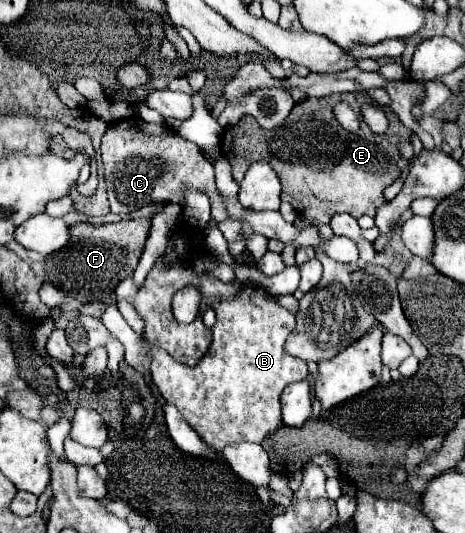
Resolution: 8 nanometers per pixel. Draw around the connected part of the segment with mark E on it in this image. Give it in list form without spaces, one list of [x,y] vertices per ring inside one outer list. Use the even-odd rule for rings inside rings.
[[[344,93],[344,95],[330,95],[330,97],[320,97],[320,99],[314,99],[314,97],[308,97],[300,103],[294,105],[294,109],[290,111],[290,115],[276,127],[276,129],[262,129],[254,117],[242,117],[242,121],[238,125],[234,125],[232,129],[224,131],[222,135],[222,155],[228,159],[228,163],[232,165],[232,175],[234,175],[234,181],[242,181],[246,169],[250,167],[250,163],[254,161],[268,161],[270,167],[276,171],[282,185],[281,200],[288,201],[297,213],[304,215],[306,219],[310,219],[314,225],[316,223],[328,223],[332,219],[332,215],[336,213],[350,213],[354,219],[360,219],[362,215],[370,215],[374,217],[376,209],[380,205],[384,205],[384,189],[390,187],[398,177],[400,177],[400,169],[396,167],[396,153],[400,153],[398,145],[400,143],[406,143],[412,139],[412,131],[406,129],[398,117],[394,117],[394,113],[390,113],[388,107],[384,107],[384,111],[388,113],[388,131],[384,135],[378,135],[378,133],[372,133],[368,123],[364,121],[362,113],[360,113],[360,105],[362,103],[370,103],[370,101],[364,101],[364,95],[356,95],[356,93]],[[338,101],[346,101],[350,103],[350,107],[358,113],[360,117],[360,125],[362,125],[362,131],[358,133],[348,133],[344,127],[338,125],[334,113],[332,113],[332,107],[334,103]]]

